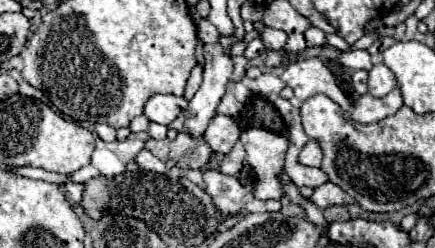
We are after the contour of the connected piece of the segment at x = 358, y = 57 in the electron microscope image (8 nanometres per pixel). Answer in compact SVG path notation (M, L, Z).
M348 51L348 53L342 53L338 61L350 71L356 71L356 69L370 71L372 69L372 59L368 51Z

